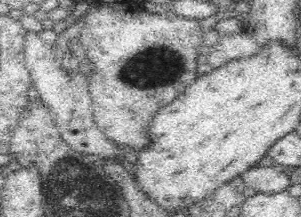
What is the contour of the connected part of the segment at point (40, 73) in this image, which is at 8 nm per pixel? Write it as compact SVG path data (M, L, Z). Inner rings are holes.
M29 32L25 37L23 56L25 56L25 68L29 70L31 86L38 91L40 95L38 99L54 114L55 125L58 127L63 141L79 153L113 158L118 162L119 145L111 141L96 126L92 112L91 94L87 89L85 76L79 72L65 74L61 69L61 60L55 59L54 50L33 32Z

